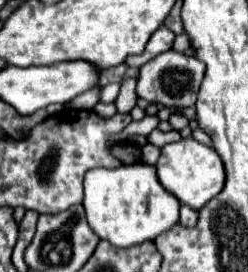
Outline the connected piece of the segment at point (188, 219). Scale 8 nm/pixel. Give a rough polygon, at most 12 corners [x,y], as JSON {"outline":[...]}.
{"outline":[[181,206],[179,222],[183,226],[195,226],[199,212],[191,206]]}

